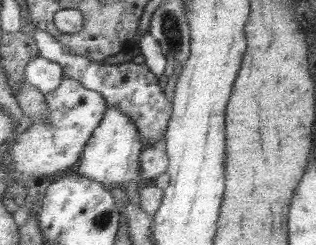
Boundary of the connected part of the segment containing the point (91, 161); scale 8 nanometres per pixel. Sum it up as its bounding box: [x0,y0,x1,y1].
[78,106,145,190]

